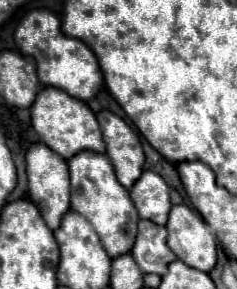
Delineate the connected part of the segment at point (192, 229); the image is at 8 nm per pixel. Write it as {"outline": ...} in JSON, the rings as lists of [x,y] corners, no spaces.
{"outline":[[[184,204],[172,206],[168,214],[168,246],[186,264],[210,272],[216,264],[216,238],[196,210]]]}

